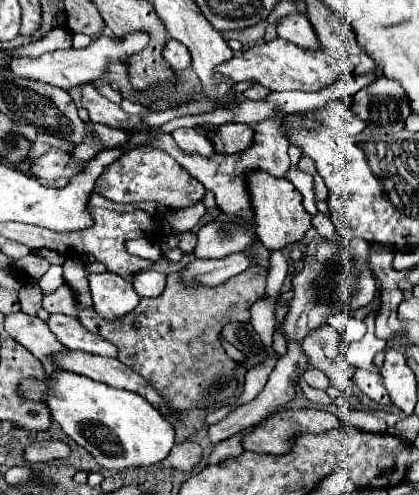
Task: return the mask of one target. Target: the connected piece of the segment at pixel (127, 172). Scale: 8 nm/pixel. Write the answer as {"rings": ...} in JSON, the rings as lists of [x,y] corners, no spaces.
{"rings":[[[150,145],[130,149],[122,159],[112,163],[104,173],[98,177],[94,191],[104,195],[106,199],[112,199],[116,203],[142,203],[142,201],[154,201],[168,209],[176,207],[190,207],[198,201],[202,201],[206,189],[200,181],[196,181],[182,165],[178,165],[166,151],[154,149]]]}

